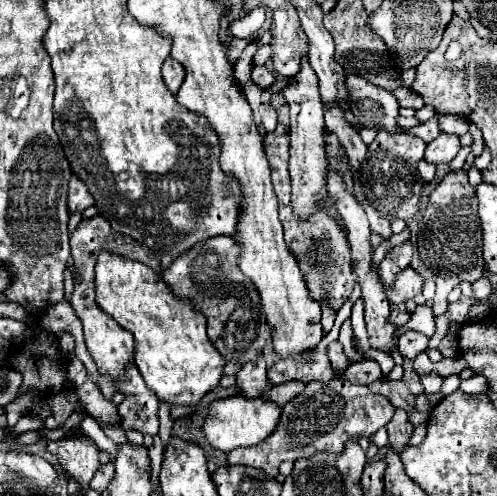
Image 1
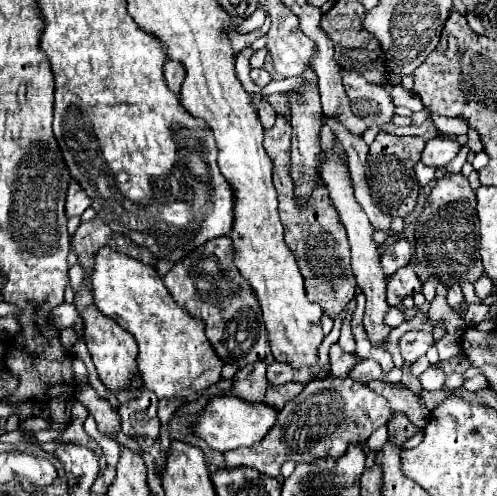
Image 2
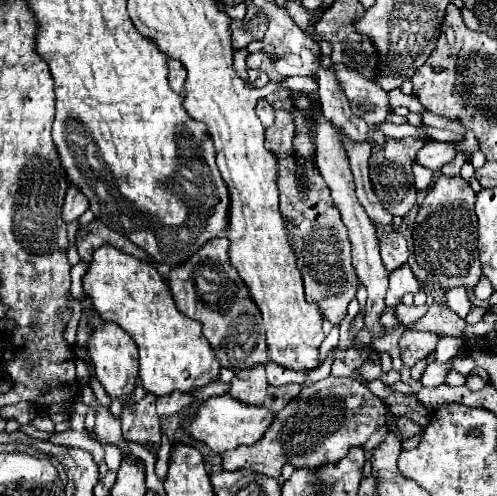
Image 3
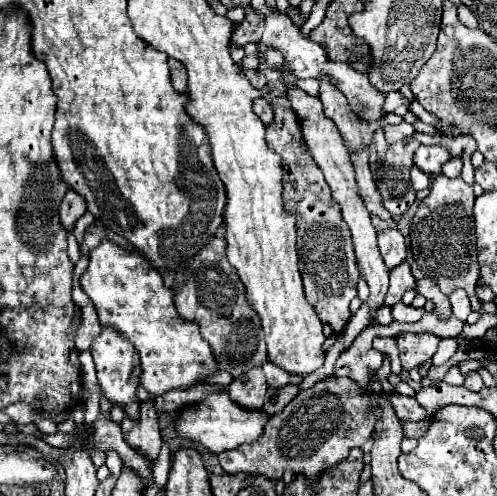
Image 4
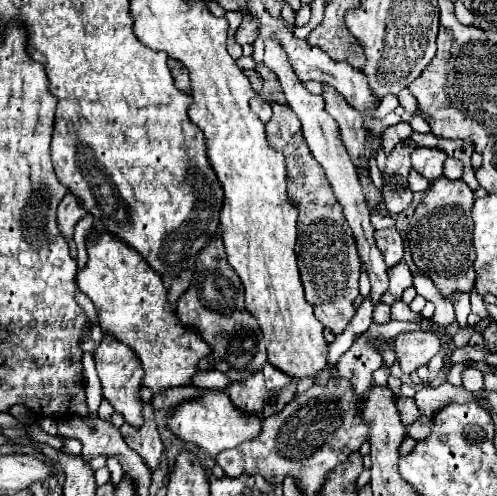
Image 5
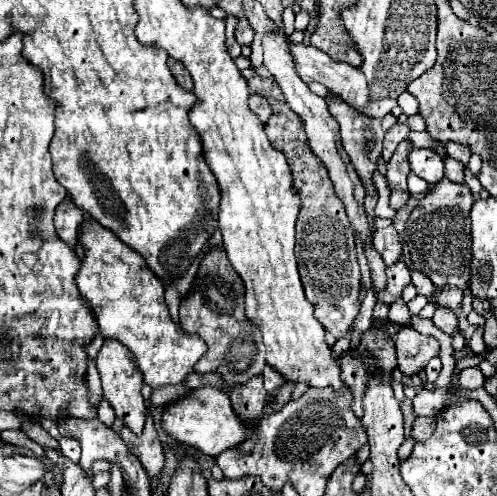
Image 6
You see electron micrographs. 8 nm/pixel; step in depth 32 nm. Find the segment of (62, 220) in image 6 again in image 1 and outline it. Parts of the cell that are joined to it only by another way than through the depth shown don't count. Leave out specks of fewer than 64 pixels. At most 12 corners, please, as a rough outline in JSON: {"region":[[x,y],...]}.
{"region":[[72,182],[68,190],[68,210],[84,212],[92,206],[84,182]]}

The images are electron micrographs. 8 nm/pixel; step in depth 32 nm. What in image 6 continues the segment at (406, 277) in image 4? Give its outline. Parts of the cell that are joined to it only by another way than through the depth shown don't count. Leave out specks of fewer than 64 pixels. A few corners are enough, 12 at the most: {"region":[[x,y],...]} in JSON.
{"region":[[402,260],[386,268],[386,288],[378,300],[392,304],[410,284],[410,270]]}

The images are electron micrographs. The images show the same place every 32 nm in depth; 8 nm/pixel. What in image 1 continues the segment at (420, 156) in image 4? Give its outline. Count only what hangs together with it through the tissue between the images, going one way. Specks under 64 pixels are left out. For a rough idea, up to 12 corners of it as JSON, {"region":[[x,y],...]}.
{"region":[[454,134],[428,142],[424,160],[448,164],[460,150]]}

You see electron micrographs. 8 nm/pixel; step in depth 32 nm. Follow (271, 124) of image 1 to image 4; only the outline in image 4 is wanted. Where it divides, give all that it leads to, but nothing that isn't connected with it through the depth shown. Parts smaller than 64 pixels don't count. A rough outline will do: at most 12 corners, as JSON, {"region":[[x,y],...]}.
{"region":[[264,98],[252,102],[252,110],[264,122],[272,122],[272,106]]}

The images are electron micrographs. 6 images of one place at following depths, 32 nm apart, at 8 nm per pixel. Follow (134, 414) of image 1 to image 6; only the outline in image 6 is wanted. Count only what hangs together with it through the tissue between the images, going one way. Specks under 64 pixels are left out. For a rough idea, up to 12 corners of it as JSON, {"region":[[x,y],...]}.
{"region":[[152,416],[142,436],[122,428],[122,440],[142,462],[148,478],[156,480],[164,466]]}

